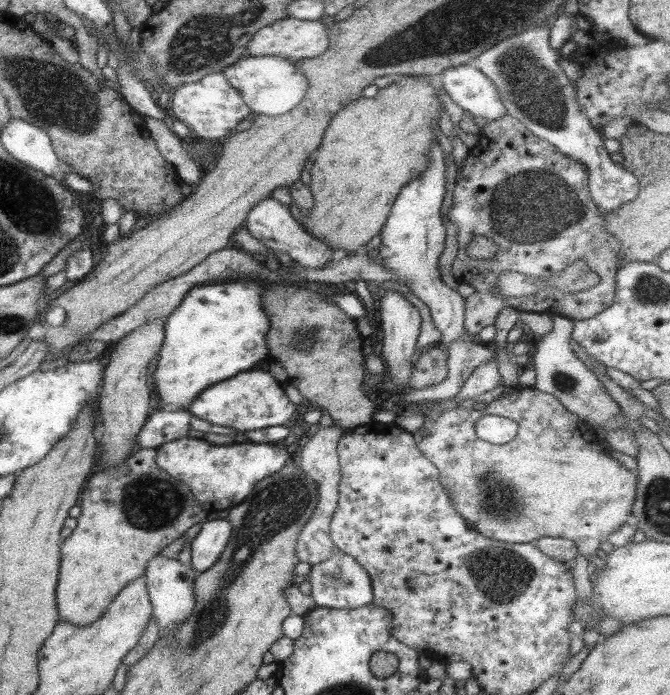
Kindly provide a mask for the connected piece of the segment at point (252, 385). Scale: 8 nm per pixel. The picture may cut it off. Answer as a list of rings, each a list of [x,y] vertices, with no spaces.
[[[254,367],[205,388],[191,400],[187,411],[201,420],[207,420],[209,424],[219,424],[233,432],[281,426],[295,412],[295,406],[281,388],[282,385],[271,378],[265,367]]]

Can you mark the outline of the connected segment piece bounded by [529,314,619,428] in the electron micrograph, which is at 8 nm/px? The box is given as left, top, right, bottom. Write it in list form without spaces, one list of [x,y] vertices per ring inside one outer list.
[[[550,315],[551,331],[534,340],[529,365],[535,371],[533,388],[555,397],[571,414],[579,417],[588,428],[602,426],[619,414],[619,406],[607,395],[601,381],[571,351],[573,322],[565,315]]]

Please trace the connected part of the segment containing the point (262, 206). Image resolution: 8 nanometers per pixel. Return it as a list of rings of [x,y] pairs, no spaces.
[[[267,197],[257,202],[249,213],[242,225],[247,232],[256,238],[275,253],[285,252],[291,260],[305,268],[319,268],[329,261],[333,261],[333,251],[327,248],[327,245],[319,240],[313,240],[304,229],[301,229],[299,223],[293,219],[288,208],[284,208],[277,200]]]

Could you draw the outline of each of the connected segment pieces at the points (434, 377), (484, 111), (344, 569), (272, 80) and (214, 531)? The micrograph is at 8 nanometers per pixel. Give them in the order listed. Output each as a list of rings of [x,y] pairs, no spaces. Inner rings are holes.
[[[437,348],[420,353],[413,364],[413,371],[409,377],[408,386],[413,389],[435,385],[447,377],[447,353]]]
[[[451,65],[441,70],[438,77],[447,96],[471,116],[481,116],[490,122],[507,114],[493,83],[470,65]]]
[[[338,551],[330,558],[327,558],[327,560],[311,566],[308,574],[308,582],[311,585],[309,596],[313,598],[316,607],[354,610],[372,602],[371,582],[367,572],[359,567],[359,563],[354,558],[343,552]]]
[[[245,56],[222,71],[224,80],[230,84],[251,111],[251,115],[279,116],[292,110],[307,91],[305,78],[296,70],[295,61],[279,56]]]
[[[227,519],[204,521],[191,542],[191,567],[193,571],[207,571],[219,559],[231,534]]]

